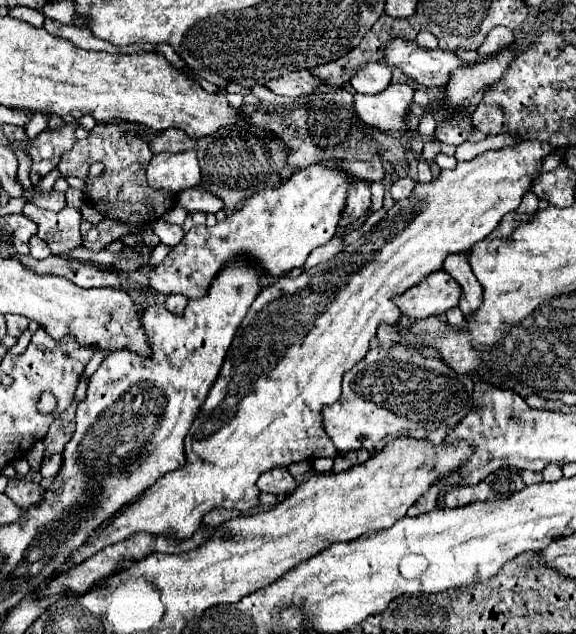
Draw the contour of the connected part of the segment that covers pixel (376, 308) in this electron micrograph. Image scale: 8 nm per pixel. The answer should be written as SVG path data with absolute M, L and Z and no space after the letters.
M522 141L516 147L486 151L470 161L462 161L452 171L440 171L438 179L418 183L408 199L398 201L380 223L368 229L356 243L344 247L334 257L334 263L320 263L296 279L282 277L278 283L264 287L238 327L238 355L226 357L214 387L190 427L186 437L186 465L164 475L138 501L124 507L104 531L88 537L60 571L82 563L106 545L124 541L138 531L152 535L164 533L178 539L190 537L202 525L202 515L214 507L238 511L256 507L260 495L256 481L264 471L288 467L304 459L334 457L338 451L322 427L322 405L334 403L340 397L342 375L366 355L378 325L398 321L400 309L394 297L420 283L422 277L442 269L448 255L464 253L488 237L500 219L520 205L532 179L540 175L542 159L554 151L546 141Z

